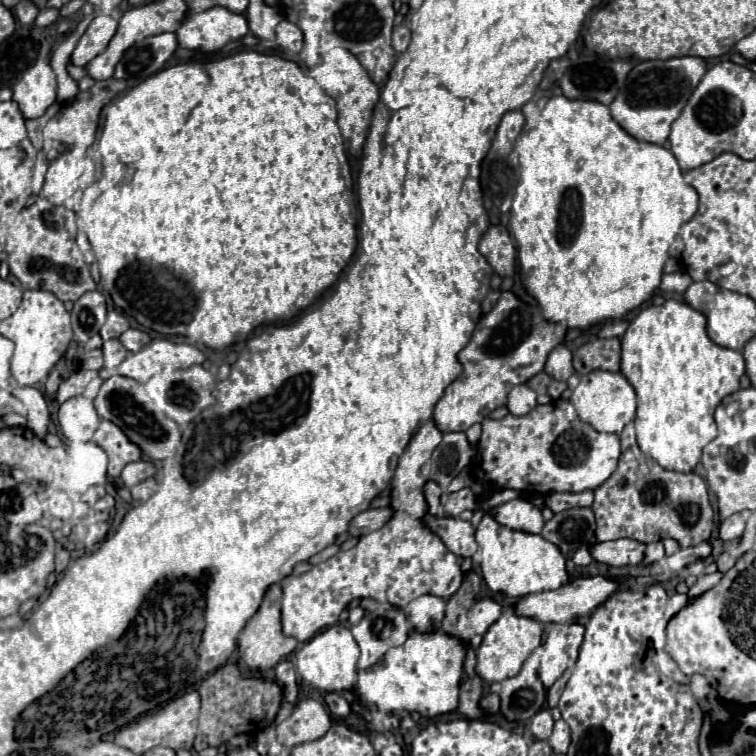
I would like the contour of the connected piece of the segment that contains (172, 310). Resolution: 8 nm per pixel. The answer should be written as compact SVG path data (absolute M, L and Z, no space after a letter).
M249 50L211 62L177 64L149 76L103 108L103 128L97 142L97 152L103 156L103 178L83 192L79 206L79 220L99 264L99 286L109 292L123 314L135 318L143 328L161 336L183 336L215 352L231 346L237 334L247 336L265 322L297 316L338 280L357 248L357 196L343 144L335 100L291 60Z

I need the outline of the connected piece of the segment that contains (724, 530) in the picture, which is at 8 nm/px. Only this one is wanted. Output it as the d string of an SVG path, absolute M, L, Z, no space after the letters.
M737 514L737 516L729 516L727 520L721 522L719 536L721 536L721 540L735 540L735 538L743 536L743 530L745 530L745 518L741 518Z

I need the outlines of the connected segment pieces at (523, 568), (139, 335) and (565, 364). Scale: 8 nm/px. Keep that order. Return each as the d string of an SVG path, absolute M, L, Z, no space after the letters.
M489 514L481 520L475 538L479 544L479 566L483 572L483 580L487 582L491 592L503 592L511 598L521 598L543 590L557 590L569 580L565 556L555 544L547 542L539 534L515 532L511 528L499 526Z
M129 328L127 332L123 332L123 334L119 336L119 342L121 342L129 352L139 352L145 344L151 342L151 338L149 338L147 332L141 332L141 330Z
M555 346L555 350L551 350L551 354L547 356L543 370L555 380L567 380L575 372L571 364L571 352L565 346Z

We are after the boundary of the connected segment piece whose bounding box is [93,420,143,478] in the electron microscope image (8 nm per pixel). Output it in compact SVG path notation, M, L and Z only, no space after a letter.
M103 420L93 436L93 442L105 450L105 454L109 456L109 468L107 468L107 476L109 478L119 478L121 470L129 464L129 462L137 462L141 456L141 450L127 440L127 436L113 424Z

